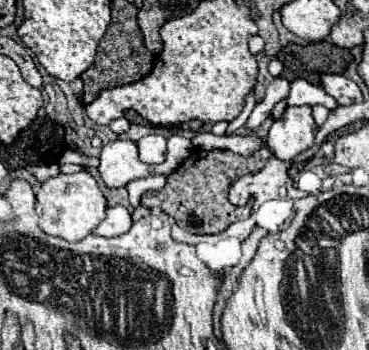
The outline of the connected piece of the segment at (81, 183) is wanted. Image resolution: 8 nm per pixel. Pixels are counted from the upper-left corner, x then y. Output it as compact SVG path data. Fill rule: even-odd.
M88 172L78 174L58 174L40 184L36 194L36 212L40 216L40 228L50 234L64 238L68 242L80 242L96 230L106 214L106 198L100 192L98 182Z

